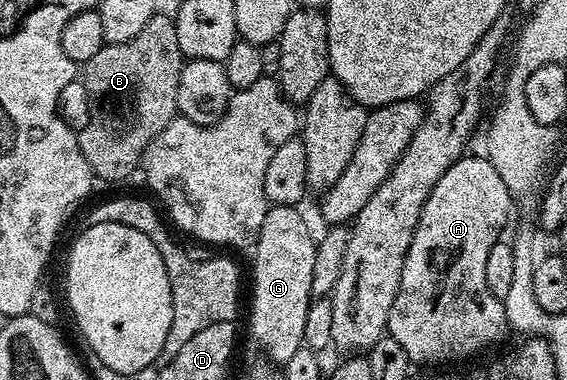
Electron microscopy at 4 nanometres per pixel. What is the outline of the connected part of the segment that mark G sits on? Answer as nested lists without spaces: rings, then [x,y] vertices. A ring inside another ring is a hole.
[[[270,205],[252,249],[254,302],[250,305],[250,333],[274,363],[285,363],[304,345],[304,323],[312,300],[316,237],[310,234],[310,225],[302,218],[302,211],[293,205]]]

